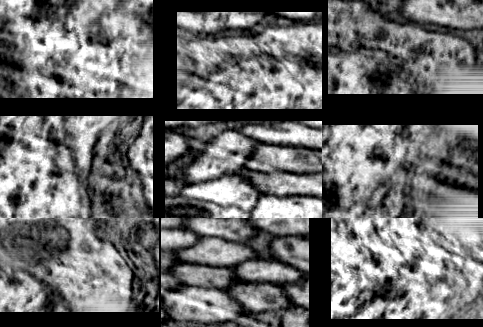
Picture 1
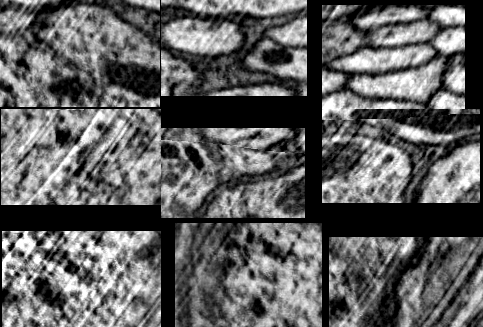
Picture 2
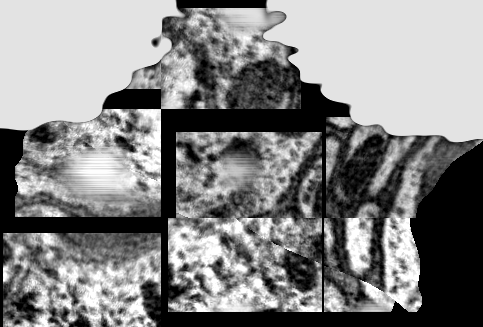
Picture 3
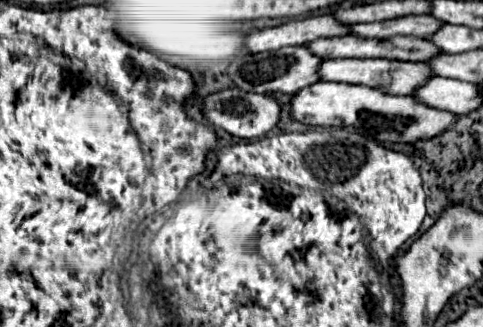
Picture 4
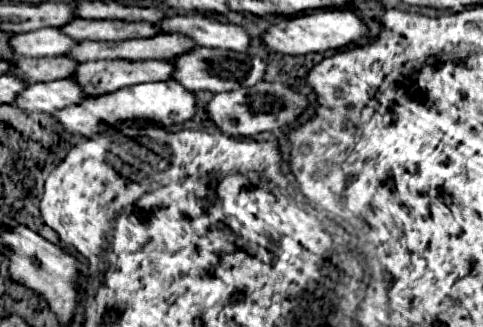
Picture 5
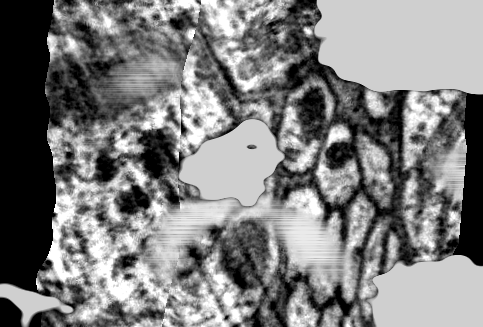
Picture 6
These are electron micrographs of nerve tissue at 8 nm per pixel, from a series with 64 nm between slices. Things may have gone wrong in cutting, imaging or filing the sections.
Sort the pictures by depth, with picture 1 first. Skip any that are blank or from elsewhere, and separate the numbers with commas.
1, 6, 5, 4, 3, 2

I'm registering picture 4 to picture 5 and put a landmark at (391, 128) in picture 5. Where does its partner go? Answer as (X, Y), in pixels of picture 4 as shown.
(91, 130)

